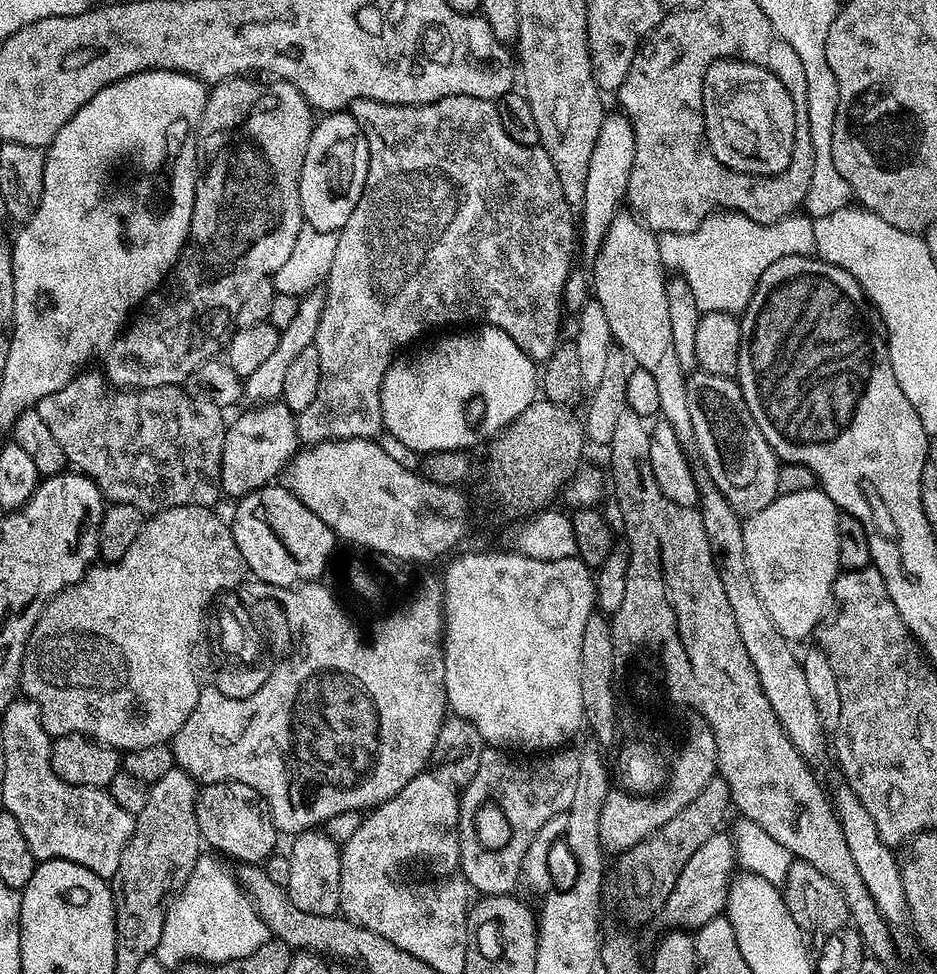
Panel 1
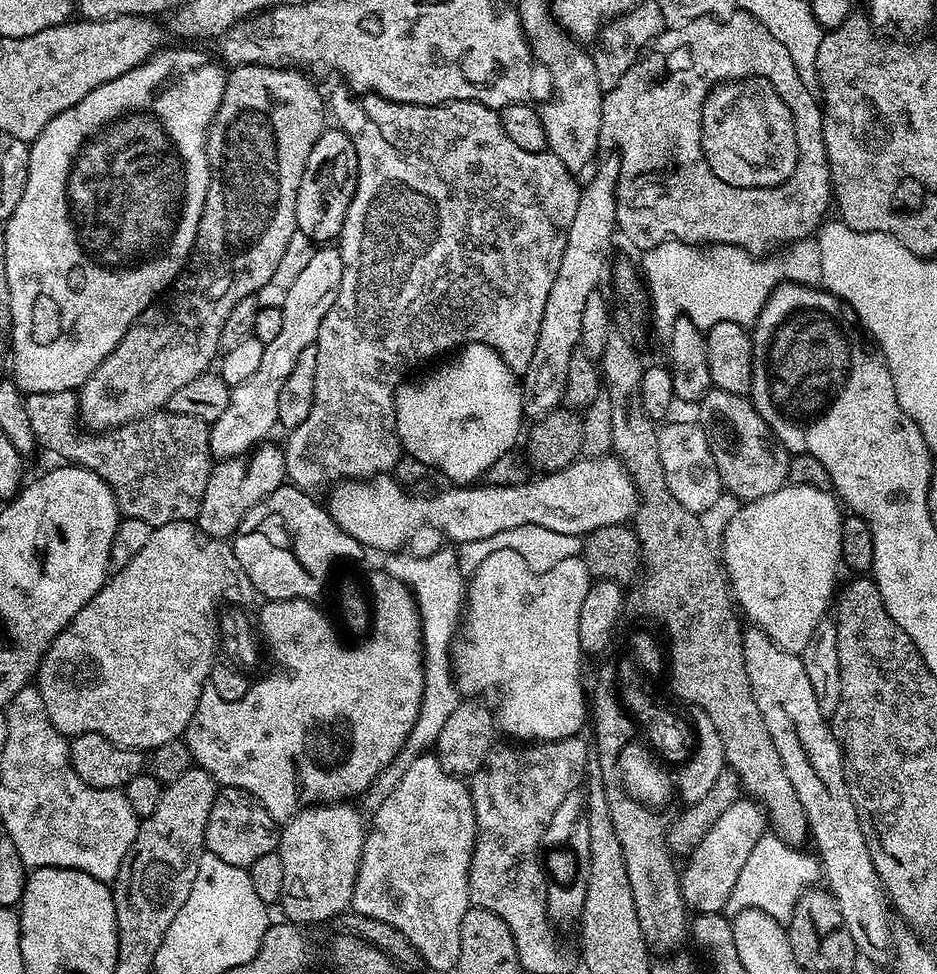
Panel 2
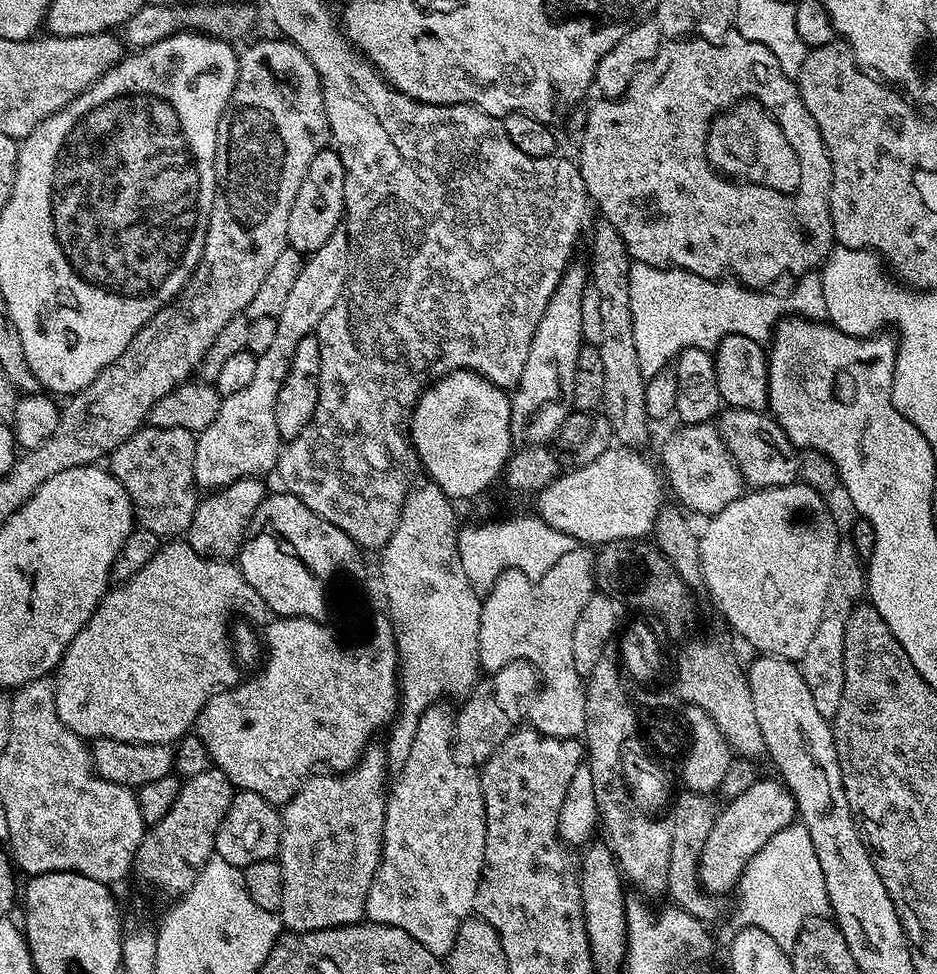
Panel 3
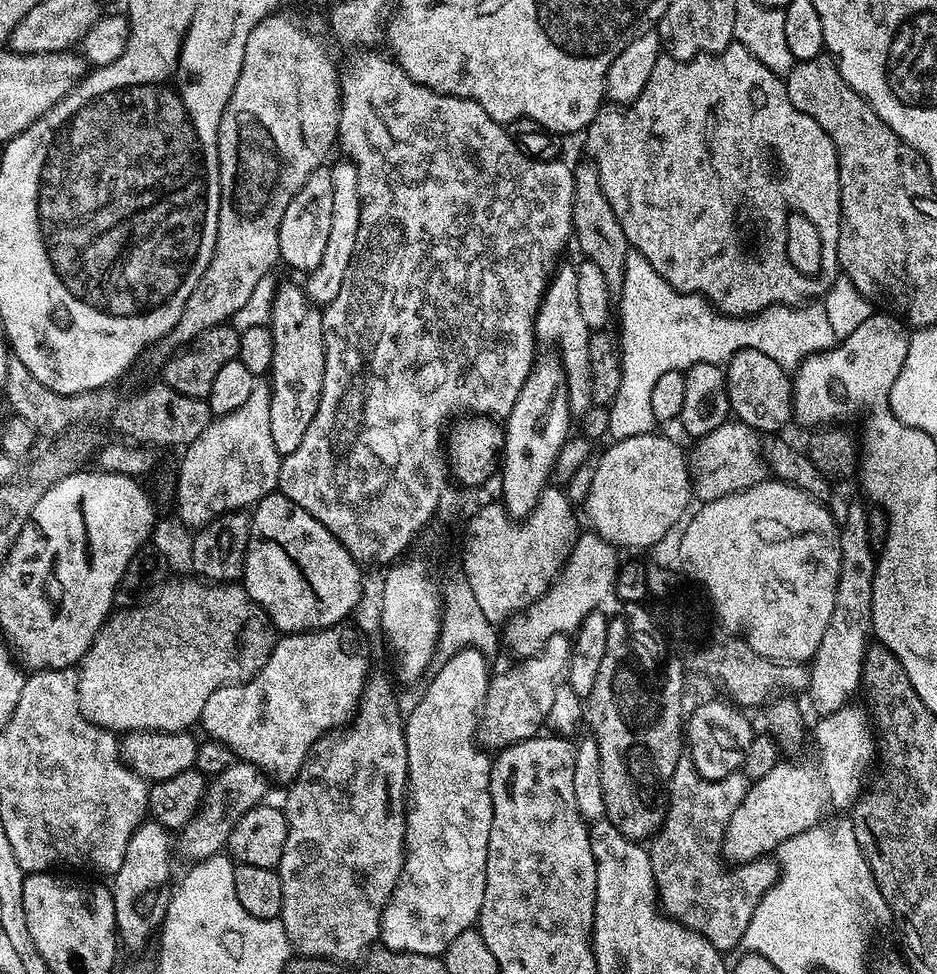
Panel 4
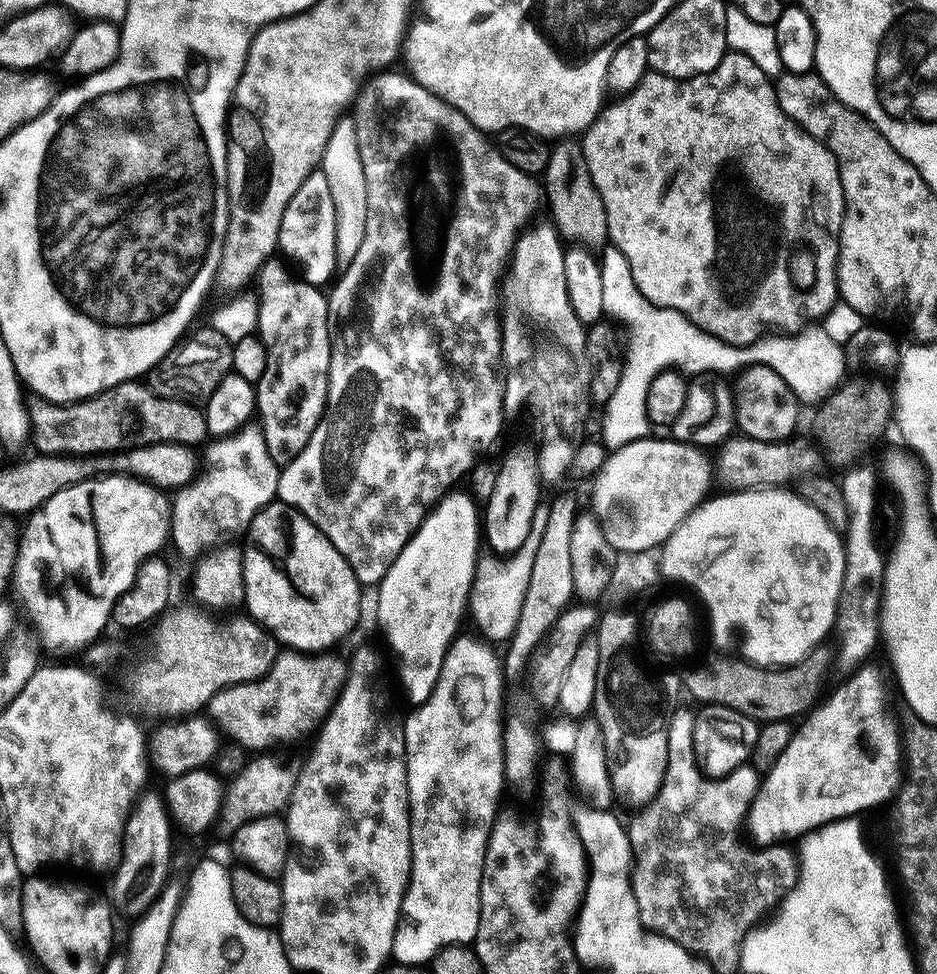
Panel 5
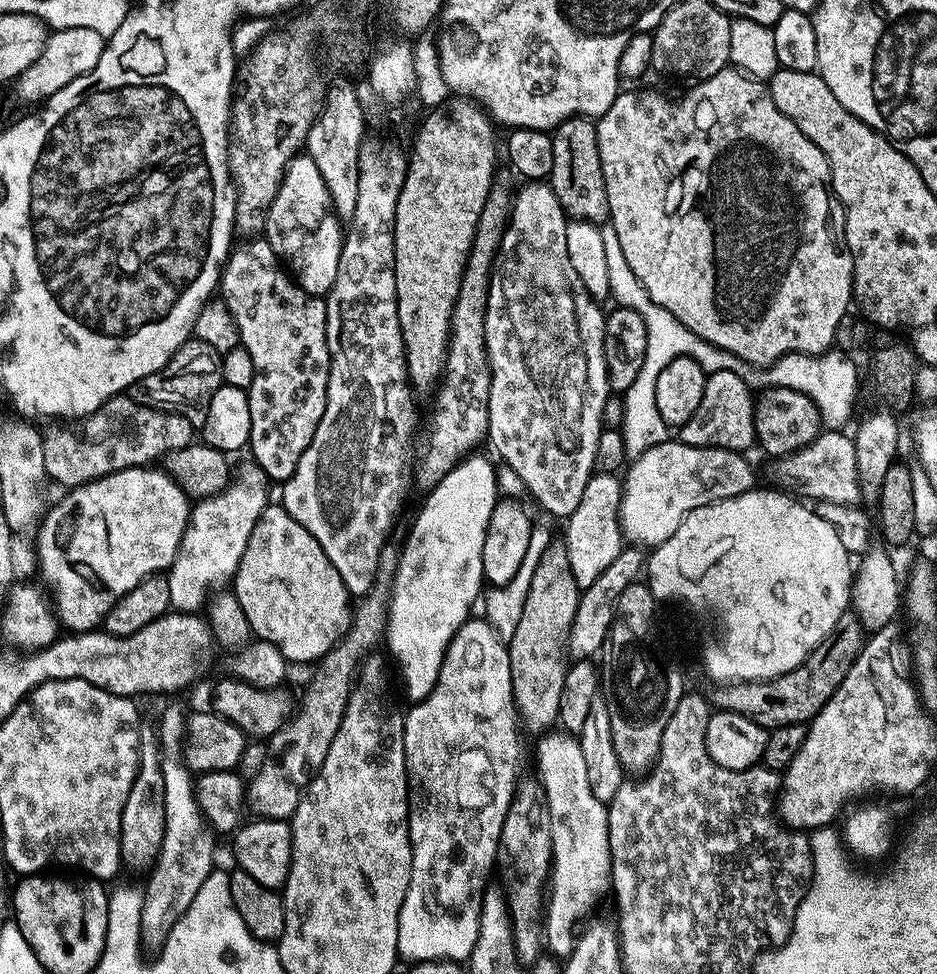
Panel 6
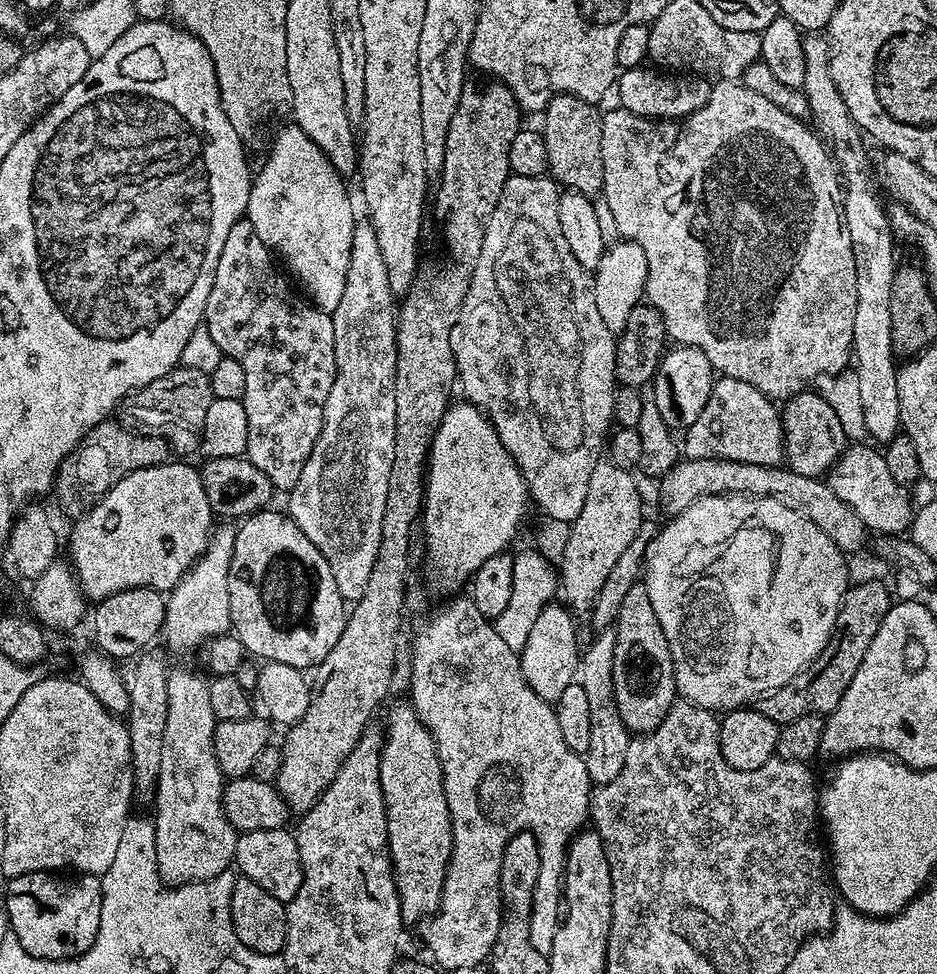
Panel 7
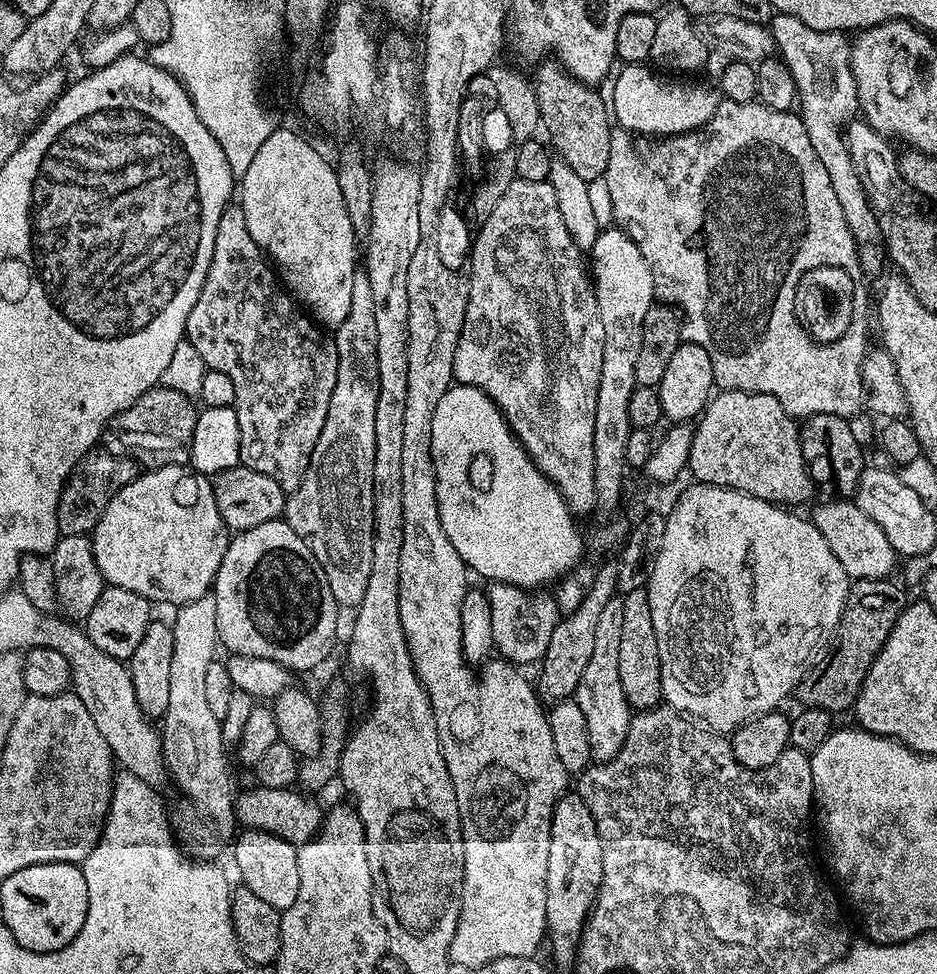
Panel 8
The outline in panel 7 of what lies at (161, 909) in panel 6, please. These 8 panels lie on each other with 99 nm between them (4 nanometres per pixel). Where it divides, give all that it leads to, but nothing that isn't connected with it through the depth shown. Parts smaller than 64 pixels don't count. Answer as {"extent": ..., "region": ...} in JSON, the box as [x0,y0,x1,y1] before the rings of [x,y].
{"extent":[154,667,238,886],"region":[[[173,667],[168,673],[168,688],[169,714],[167,715],[166,732],[163,735],[161,772],[155,790],[154,807],[156,806],[156,820],[154,819],[154,827],[156,829],[156,861],[158,862],[158,874],[165,885],[179,886],[182,884],[193,884],[199,880],[213,880],[216,876],[225,875],[225,873],[233,867],[236,858],[236,837],[238,833],[234,826],[230,826],[230,822],[224,813],[223,801],[226,777],[220,773],[218,760],[214,758],[214,730],[216,729],[218,721],[214,710],[210,710],[208,680],[205,679],[205,677],[200,677],[192,668]]]}

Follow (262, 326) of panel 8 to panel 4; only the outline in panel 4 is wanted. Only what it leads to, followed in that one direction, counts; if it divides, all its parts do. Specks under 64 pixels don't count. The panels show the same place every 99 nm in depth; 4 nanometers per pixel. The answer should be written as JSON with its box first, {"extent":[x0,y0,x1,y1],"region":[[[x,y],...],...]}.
{"extent":[270,283,324,458],"region":[[[281,283],[272,303],[270,327],[274,338],[270,373],[270,435],[274,437],[274,450],[278,450],[283,458],[302,446],[302,438],[306,438],[306,430],[310,430],[310,422],[314,422],[324,389],[324,313],[309,300],[299,283]]]}

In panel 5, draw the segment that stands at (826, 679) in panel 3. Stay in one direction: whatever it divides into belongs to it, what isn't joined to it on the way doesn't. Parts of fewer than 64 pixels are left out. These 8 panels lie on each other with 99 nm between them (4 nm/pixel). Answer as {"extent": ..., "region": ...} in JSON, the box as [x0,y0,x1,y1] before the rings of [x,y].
{"extent":[834,462,886,670],"region":[[[856,462],[851,465],[847,469],[848,472],[844,476],[844,480],[841,479],[839,481],[840,489],[842,490],[842,494],[844,495],[844,501],[846,502],[846,506],[848,507],[848,530],[843,535],[844,542],[844,577],[842,578],[842,590],[840,591],[840,601],[838,602],[838,606],[836,607],[836,622],[834,625],[835,631],[838,633],[840,631],[840,652],[838,648],[838,660],[845,664],[848,667],[848,670],[855,669],[857,666],[865,663],[869,659],[868,656],[872,651],[875,650],[876,644],[878,648],[878,641],[881,639],[882,633],[880,630],[880,607],[884,601],[884,565],[886,563],[886,552],[880,549],[880,544],[876,541],[876,476],[878,480],[878,472],[871,468],[868,464],[860,464],[861,462]]]}

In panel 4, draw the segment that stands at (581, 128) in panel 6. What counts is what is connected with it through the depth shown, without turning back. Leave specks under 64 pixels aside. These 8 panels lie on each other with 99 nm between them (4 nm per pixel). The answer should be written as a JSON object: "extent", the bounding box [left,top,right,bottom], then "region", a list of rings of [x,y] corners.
{"extent":[572,164,630,293],"region":[[[595,164],[575,165],[572,168],[574,182],[574,202],[572,206],[572,235],[574,244],[577,244],[585,253],[587,259],[602,270],[602,278],[606,280],[609,293],[619,293],[624,287],[624,271],[626,270],[626,258],[630,251],[630,245],[626,234],[622,230],[620,220],[614,214],[606,194],[600,189],[600,179]]]}

